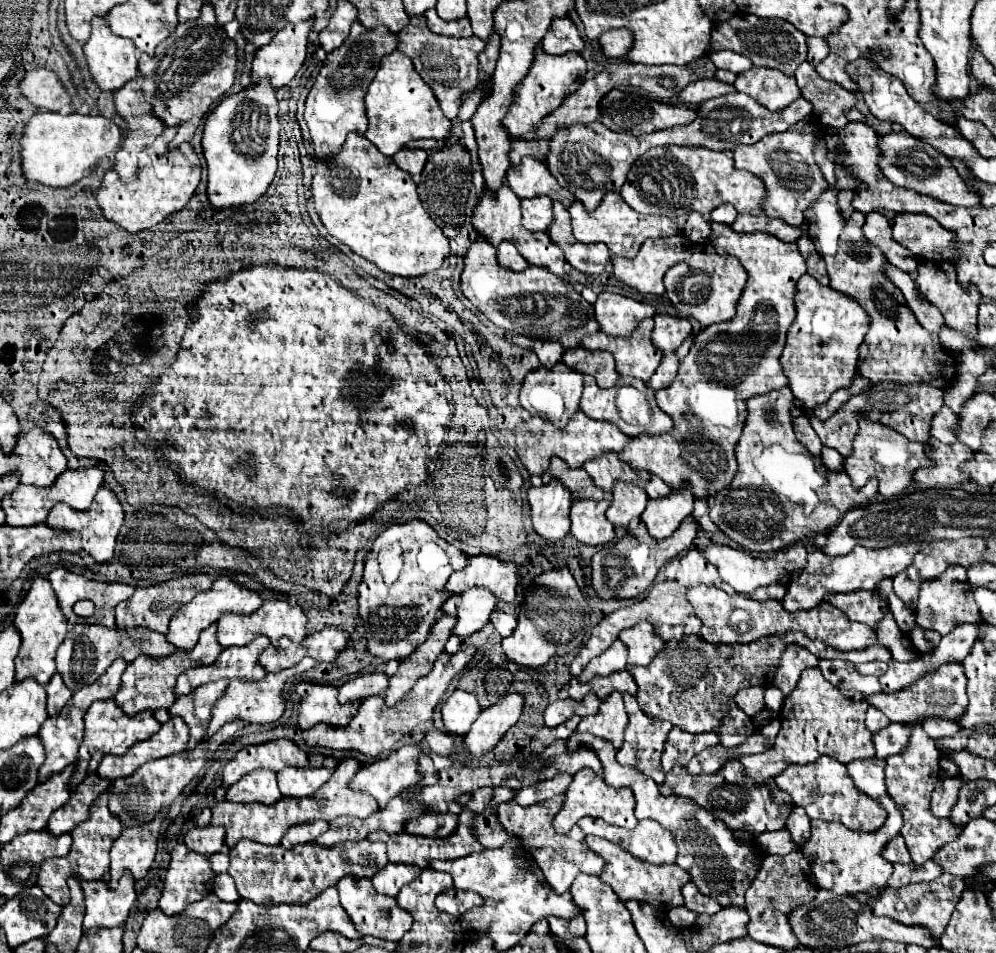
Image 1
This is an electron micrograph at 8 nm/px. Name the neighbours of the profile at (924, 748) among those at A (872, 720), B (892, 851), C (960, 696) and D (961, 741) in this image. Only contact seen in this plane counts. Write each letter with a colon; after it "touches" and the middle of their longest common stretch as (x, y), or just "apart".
A: apart
B: touches (906, 846)
C: touches (912, 720)
D: touches (936, 747)

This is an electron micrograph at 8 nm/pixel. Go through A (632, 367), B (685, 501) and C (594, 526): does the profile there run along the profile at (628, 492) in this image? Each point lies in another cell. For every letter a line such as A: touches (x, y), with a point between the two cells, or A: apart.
A: apart
B: touches (645, 508)
C: touches (607, 517)

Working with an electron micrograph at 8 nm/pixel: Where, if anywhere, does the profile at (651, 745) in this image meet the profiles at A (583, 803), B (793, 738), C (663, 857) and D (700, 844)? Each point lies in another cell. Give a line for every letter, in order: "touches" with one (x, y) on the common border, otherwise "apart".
A: apart
B: apart
C: apart
D: touches (635, 769)

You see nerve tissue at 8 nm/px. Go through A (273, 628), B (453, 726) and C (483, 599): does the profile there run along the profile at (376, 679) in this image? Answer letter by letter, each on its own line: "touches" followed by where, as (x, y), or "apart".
A: apart
B: apart
C: apart

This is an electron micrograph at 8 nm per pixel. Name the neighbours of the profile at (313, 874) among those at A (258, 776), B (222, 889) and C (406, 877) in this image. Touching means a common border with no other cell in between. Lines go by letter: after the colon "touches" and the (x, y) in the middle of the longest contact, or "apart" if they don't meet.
A: apart
B: touches (234, 884)
C: touches (380, 869)

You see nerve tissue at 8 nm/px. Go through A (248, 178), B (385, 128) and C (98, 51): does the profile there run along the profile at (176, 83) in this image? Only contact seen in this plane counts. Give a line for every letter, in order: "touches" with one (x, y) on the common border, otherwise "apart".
A: touches (212, 107)
B: apart
C: touches (137, 64)

